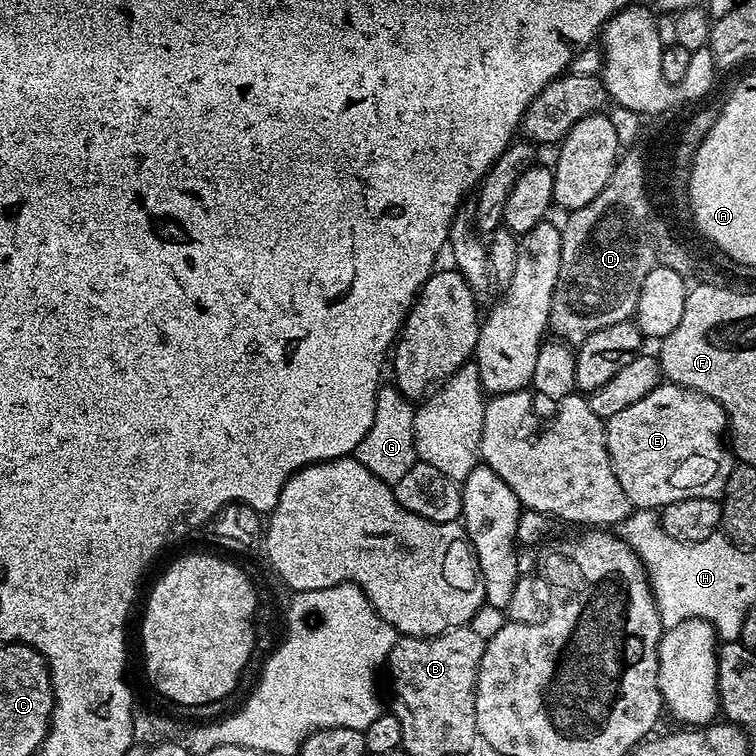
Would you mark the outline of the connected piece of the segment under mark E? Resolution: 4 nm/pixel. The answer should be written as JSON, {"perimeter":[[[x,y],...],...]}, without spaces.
{"perimeter":[[[662,382],[654,390],[650,390],[650,394],[646,394],[646,398],[638,398],[638,402],[626,406],[626,410],[618,410],[618,414],[610,417],[606,422],[606,431],[608,434],[608,453],[610,454],[610,462],[614,466],[614,474],[618,478],[618,486],[622,486],[622,490],[626,493],[626,498],[630,498],[633,509],[661,510],[660,508],[666,507],[667,504],[669,506],[675,506],[679,499],[717,499],[723,497],[728,475],[734,467],[734,457],[729,445],[726,443],[728,416],[724,413],[724,407],[714,398],[710,398],[701,392],[695,392],[692,388],[683,388],[680,384]]]}

